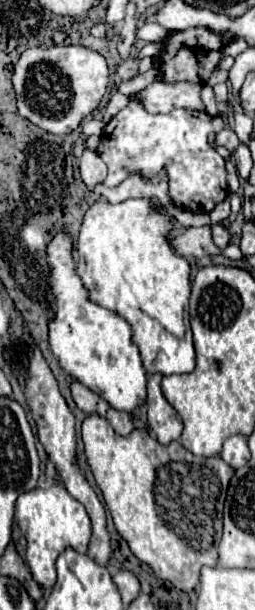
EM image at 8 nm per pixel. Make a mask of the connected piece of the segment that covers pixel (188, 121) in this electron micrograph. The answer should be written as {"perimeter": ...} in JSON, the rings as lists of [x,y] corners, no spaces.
{"perimeter":[[[131,101],[125,109],[121,109],[103,129],[97,155],[105,161],[107,165],[107,177],[103,181],[105,187],[117,187],[131,171],[139,171],[145,177],[155,175],[163,167],[169,171],[169,197],[173,205],[191,211],[191,213],[211,213],[215,205],[219,205],[227,197],[227,171],[225,171],[225,159],[209,145],[207,137],[209,133],[221,131],[223,129],[223,119],[221,117],[211,117],[207,113],[199,111],[187,111],[187,109],[177,109],[164,115],[149,115],[141,103]]]}

